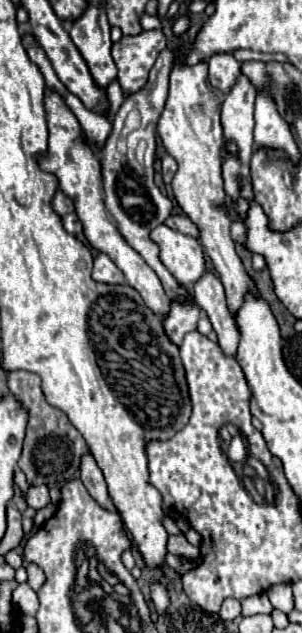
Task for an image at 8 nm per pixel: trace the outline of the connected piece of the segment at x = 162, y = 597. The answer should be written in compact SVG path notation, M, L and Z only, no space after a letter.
M154 579L151 583L151 600L158 614L168 612L170 605L168 594L158 579Z

